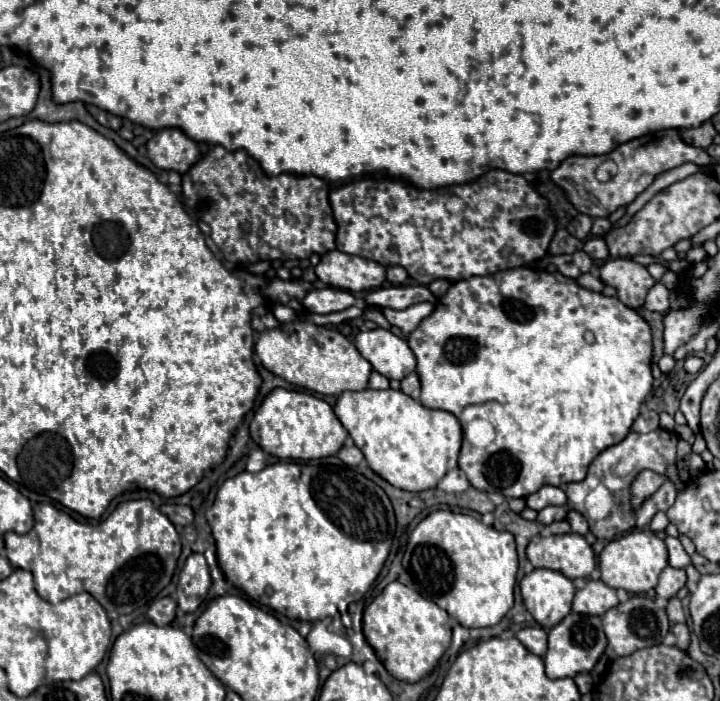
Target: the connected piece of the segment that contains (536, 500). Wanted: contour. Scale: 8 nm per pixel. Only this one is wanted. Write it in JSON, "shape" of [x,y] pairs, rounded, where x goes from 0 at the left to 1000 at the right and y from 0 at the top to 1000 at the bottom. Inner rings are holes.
{"shape":[[[758,692],[750,700],[731,709],[731,723],[742,726],[742,729],[750,729],[750,726],[756,726],[761,720],[786,720],[786,706],[783,706],[783,700],[778,695]]]}

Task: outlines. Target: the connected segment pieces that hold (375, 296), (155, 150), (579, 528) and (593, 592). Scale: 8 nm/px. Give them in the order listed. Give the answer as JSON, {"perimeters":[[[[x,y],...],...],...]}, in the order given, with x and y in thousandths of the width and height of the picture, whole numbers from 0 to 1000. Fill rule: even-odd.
{"perimeters":[[[[542,407],[542,409],[528,409],[519,412],[508,421],[508,432],[519,438],[542,438],[542,441],[561,441],[569,438],[572,432],[583,429],[597,429],[606,432],[603,421],[594,415],[594,409],[586,407]]],[[[225,184],[206,201],[206,224],[219,241],[239,241],[247,247],[261,244],[272,227],[278,227],[278,213],[269,198],[264,198],[253,184]]],[[[789,726],[789,740],[786,740],[786,743],[792,746],[792,752],[794,752],[797,760],[803,760],[803,763],[814,763],[814,757],[817,757],[817,746],[814,746],[814,740],[811,740],[808,732]]],[[[822,826],[814,832],[811,840],[800,843],[794,857],[794,869],[811,877],[839,877],[844,869],[856,863],[858,863],[856,840],[844,837],[836,829],[822,829]]]]}

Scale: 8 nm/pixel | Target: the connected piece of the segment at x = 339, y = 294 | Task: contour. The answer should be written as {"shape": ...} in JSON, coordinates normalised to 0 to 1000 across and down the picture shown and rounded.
{"shape":[[[447,409],[447,412],[433,412],[422,424],[419,435],[431,447],[456,449],[456,447],[478,444],[478,441],[494,435],[494,427],[483,415],[475,415],[475,412],[467,412],[467,409]]]}

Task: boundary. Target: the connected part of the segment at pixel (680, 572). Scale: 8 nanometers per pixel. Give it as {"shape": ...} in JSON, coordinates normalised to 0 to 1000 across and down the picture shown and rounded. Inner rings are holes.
{"shape":[[[925,809],[917,817],[917,829],[911,835],[911,849],[931,854],[936,852],[947,837],[953,835],[953,817],[950,812],[936,812],[936,809]]]}

